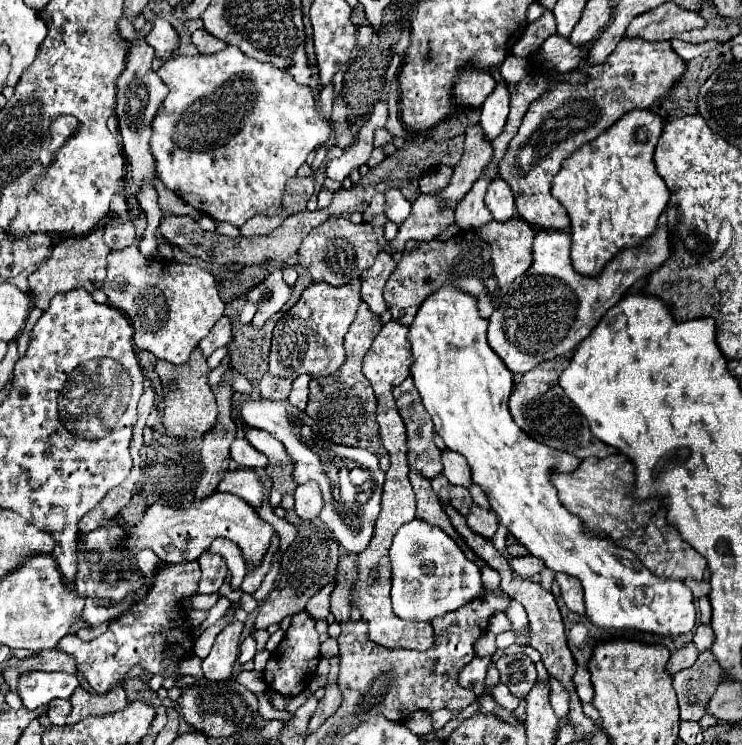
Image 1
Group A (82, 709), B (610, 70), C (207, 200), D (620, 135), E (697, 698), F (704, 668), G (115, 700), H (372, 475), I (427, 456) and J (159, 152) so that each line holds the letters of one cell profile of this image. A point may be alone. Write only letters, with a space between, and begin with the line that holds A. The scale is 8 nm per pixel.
A G
B
C J
D
E F
H
I

